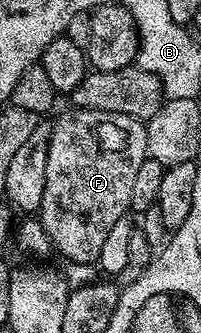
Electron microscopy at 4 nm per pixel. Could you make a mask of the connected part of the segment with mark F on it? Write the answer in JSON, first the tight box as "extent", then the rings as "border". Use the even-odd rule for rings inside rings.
{"extent":[38,108,148,265],"border":[[[73,108],[72,113],[64,113],[55,118],[50,135],[50,155],[46,155],[46,192],[42,195],[42,207],[38,214],[46,235],[50,235],[53,250],[65,257],[65,262],[77,265],[91,265],[110,227],[118,219],[126,216],[130,209],[130,190],[134,188],[134,178],[138,167],[142,167],[148,156],[148,134],[145,122],[139,117],[118,115],[110,111],[90,111]]]}

